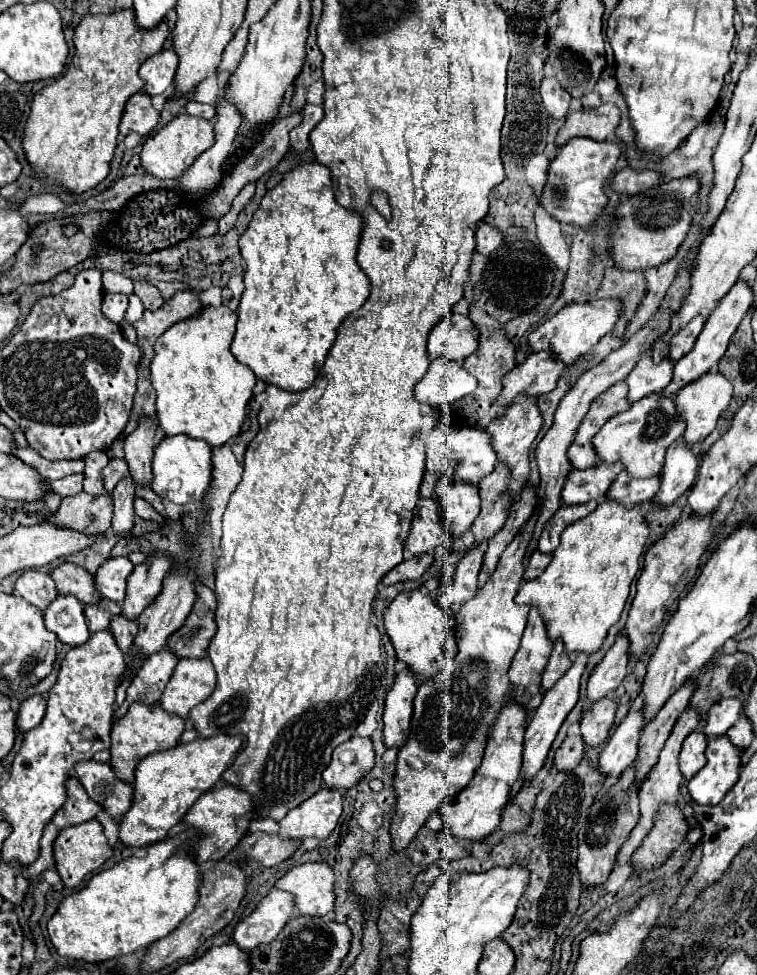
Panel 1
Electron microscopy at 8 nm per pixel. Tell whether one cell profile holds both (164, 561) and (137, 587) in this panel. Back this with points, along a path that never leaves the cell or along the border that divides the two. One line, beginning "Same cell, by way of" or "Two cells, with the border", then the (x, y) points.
Same cell, by way of (146, 586)

